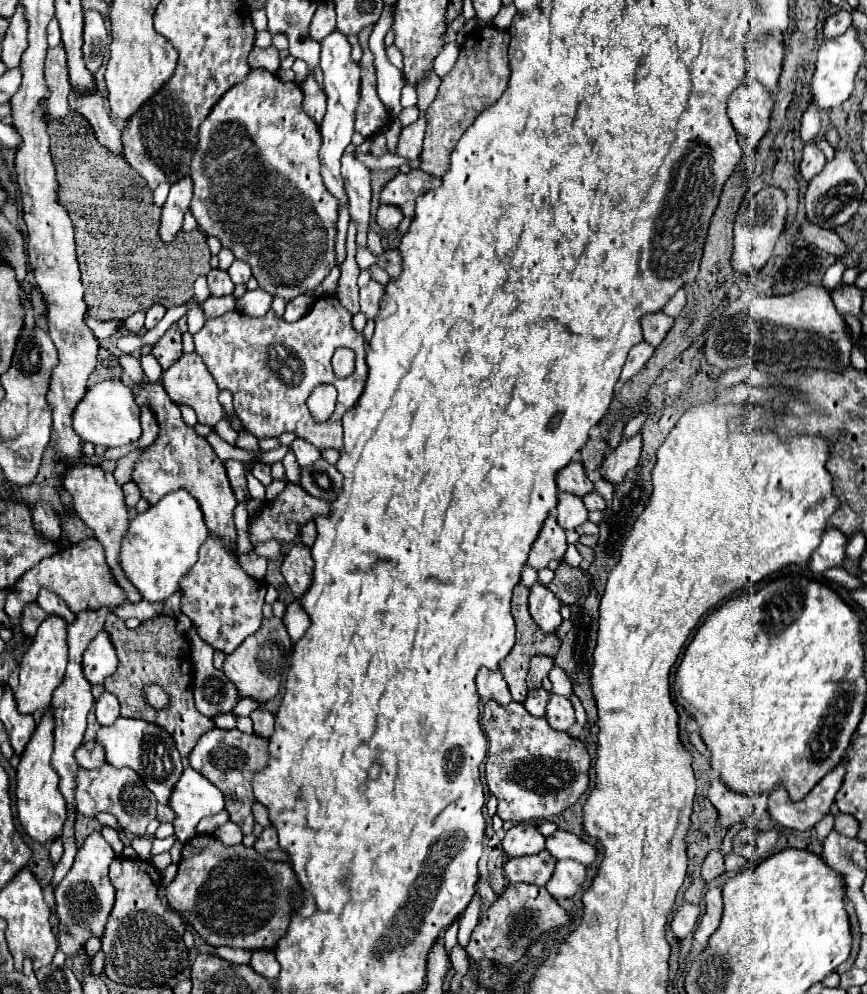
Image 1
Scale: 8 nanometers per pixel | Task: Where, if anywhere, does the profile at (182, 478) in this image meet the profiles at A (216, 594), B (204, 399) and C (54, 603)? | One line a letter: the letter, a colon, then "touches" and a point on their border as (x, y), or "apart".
A: touches (221, 540)
B: touches (168, 394)
C: apart

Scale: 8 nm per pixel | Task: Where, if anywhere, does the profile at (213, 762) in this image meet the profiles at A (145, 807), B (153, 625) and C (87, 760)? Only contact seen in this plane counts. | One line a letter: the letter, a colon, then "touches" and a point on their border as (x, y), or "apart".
A: apart
B: touches (198, 740)
C: apart

